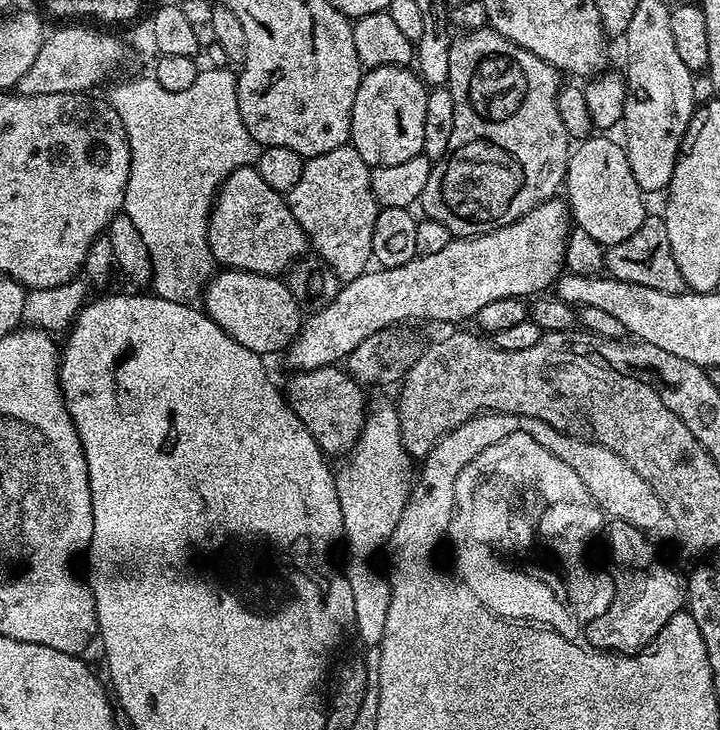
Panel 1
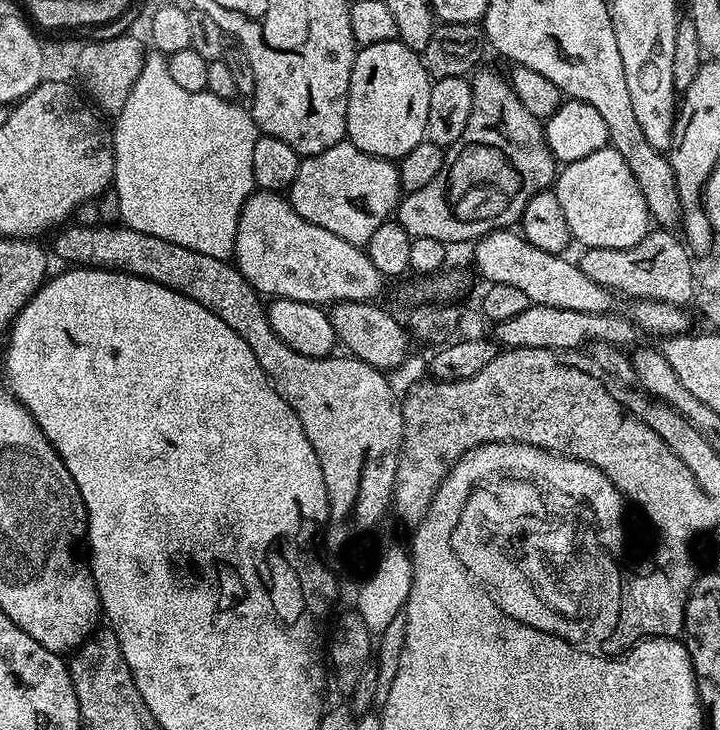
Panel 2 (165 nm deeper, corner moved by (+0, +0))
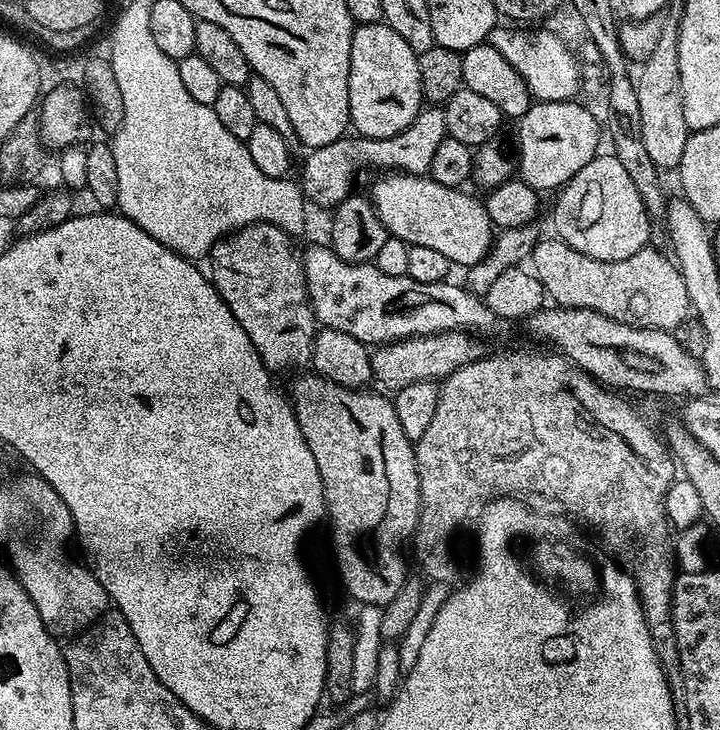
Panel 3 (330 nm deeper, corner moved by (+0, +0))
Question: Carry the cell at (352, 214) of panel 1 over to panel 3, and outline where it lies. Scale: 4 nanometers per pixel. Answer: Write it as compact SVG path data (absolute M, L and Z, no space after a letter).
M440 106L425 107L414 118L414 122L402 134L394 134L390 138L371 140L368 136L360 136L351 140L345 138L338 142L330 142L330 146L311 149L304 160L304 173L298 176L304 189L304 195L313 205L331 209L353 195L352 183L363 168L384 168L380 170L395 170L407 172L410 176L423 176L430 170L430 162L434 162L434 150L442 146L446 130L444 109Z

